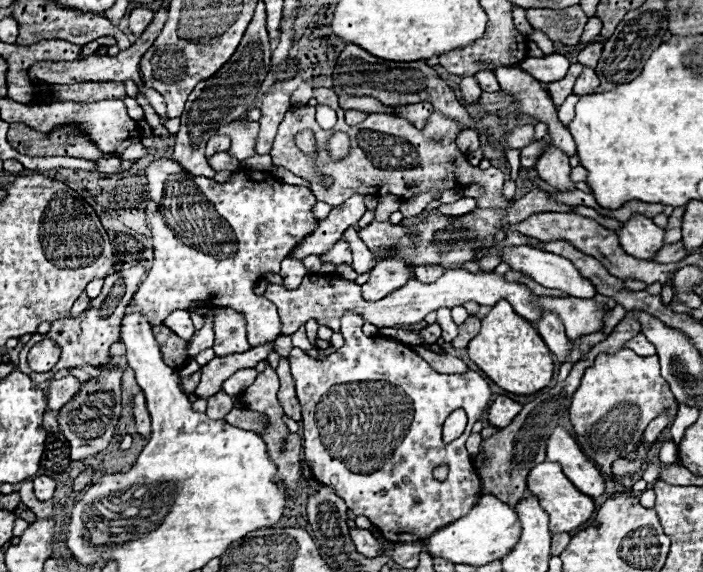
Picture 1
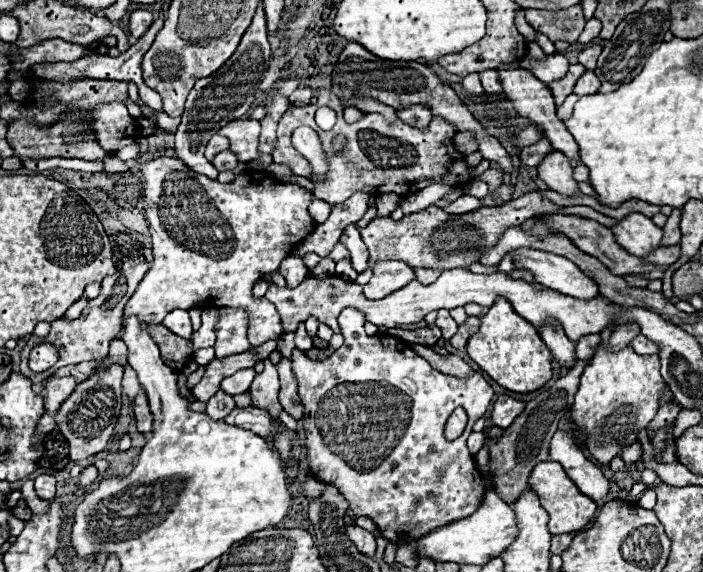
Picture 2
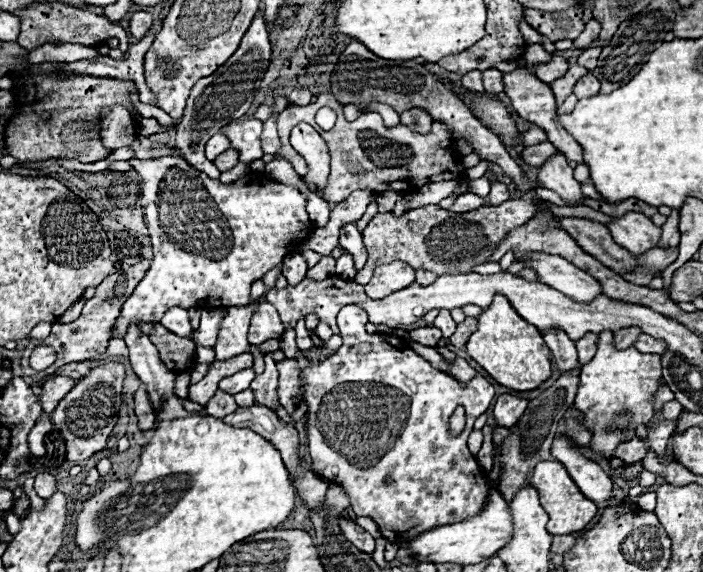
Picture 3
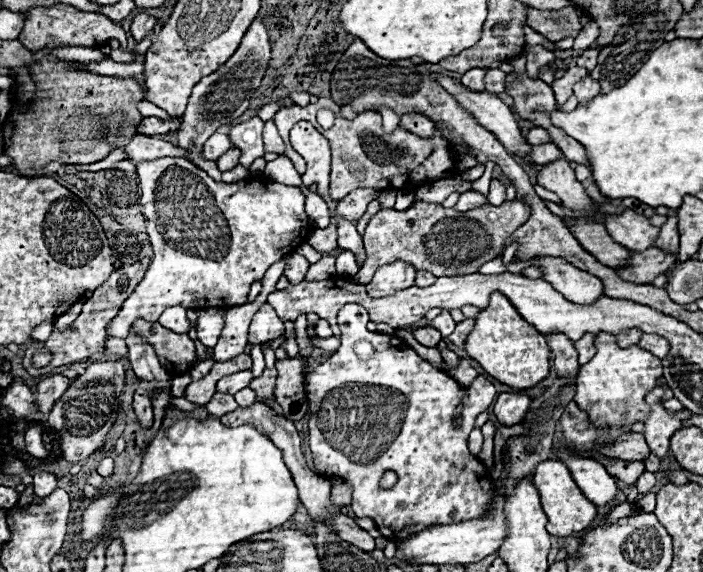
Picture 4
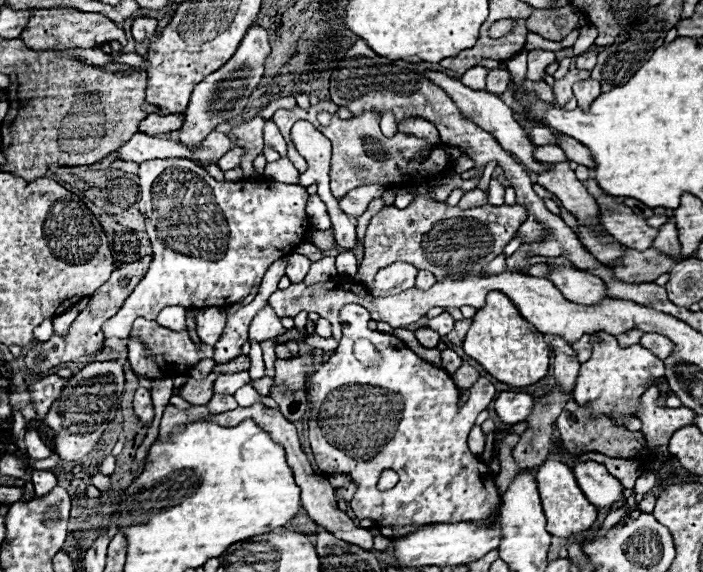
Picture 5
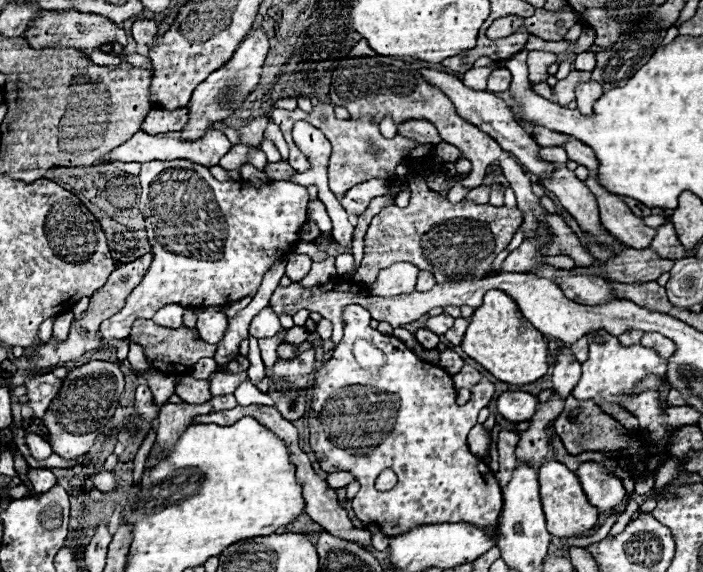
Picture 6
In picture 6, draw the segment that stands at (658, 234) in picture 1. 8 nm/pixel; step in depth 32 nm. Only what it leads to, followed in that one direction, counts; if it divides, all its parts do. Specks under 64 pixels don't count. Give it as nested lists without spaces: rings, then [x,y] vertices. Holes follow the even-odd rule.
[[[588,176],[586,186],[594,192],[598,206],[600,206],[600,220],[602,226],[624,246],[644,250],[650,246],[656,230],[646,226],[640,216],[634,216],[632,210],[620,200],[620,196],[606,192],[596,178]]]

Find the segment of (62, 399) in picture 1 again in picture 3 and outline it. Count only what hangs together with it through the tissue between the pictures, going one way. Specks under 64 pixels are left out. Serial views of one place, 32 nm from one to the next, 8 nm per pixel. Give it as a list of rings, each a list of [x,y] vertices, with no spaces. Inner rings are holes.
[[[52,376],[50,380],[46,380],[42,384],[42,392],[40,392],[40,402],[42,402],[42,410],[46,414],[52,414],[58,406],[58,402],[70,392],[70,386],[74,386],[76,380],[68,378],[68,376]]]

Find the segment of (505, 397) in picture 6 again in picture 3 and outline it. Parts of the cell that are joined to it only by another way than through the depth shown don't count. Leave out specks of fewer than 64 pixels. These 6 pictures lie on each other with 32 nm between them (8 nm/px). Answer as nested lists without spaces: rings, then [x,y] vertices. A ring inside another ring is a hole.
[[[502,394],[502,396],[498,396],[498,400],[492,408],[492,416],[494,416],[498,426],[510,428],[522,416],[526,406],[528,406],[528,400],[516,398],[516,396],[510,396],[510,394]]]

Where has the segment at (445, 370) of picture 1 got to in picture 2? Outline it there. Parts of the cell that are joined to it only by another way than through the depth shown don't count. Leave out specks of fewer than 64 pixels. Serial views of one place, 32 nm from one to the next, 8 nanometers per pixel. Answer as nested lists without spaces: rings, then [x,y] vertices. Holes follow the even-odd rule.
[[[414,344],[412,350],[416,354],[420,354],[424,360],[428,360],[430,366],[434,370],[442,372],[442,374],[452,374],[452,376],[458,376],[458,378],[466,378],[468,374],[472,374],[472,368],[458,356],[440,356],[432,348],[420,346],[420,344]]]

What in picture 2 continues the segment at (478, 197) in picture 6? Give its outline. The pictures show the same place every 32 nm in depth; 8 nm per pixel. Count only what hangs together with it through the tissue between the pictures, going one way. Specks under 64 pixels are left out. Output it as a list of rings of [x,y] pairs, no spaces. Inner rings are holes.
[[[460,196],[456,202],[444,206],[442,210],[446,210],[448,214],[464,214],[470,212],[472,208],[480,208],[480,200],[474,196]]]

